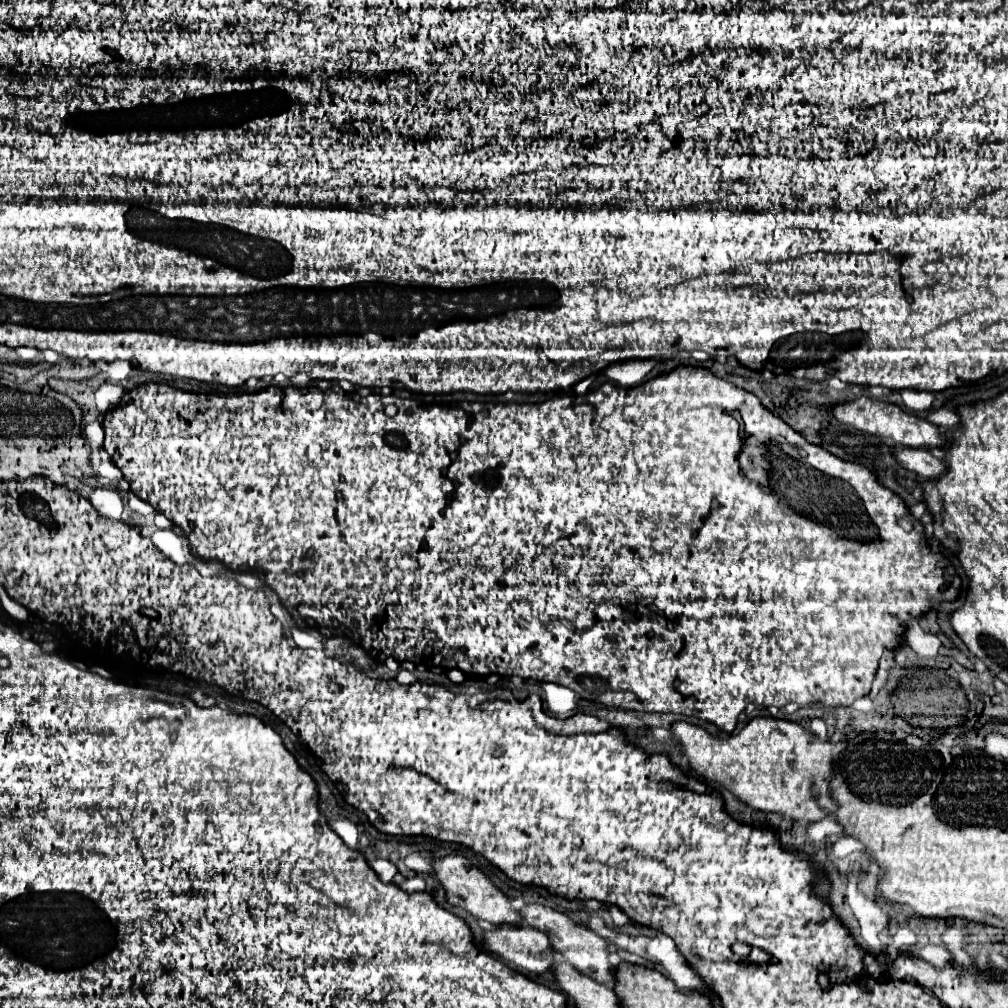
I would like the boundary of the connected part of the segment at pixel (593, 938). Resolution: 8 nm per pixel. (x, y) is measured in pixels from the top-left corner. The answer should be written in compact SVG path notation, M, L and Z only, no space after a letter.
M526 904L524 910L520 912L526 920L528 926L534 926L536 930L542 930L550 936L550 944L552 948L566 956L568 962L578 968L580 972L584 972L586 976L598 980L600 984L608 984L608 986L614 986L614 964L610 962L608 958L608 942L598 936L594 930L590 930L588 926L582 926L578 922L574 922L570 916L562 914L562 912L556 912L552 908L546 908L546 906L540 906L540 904Z

